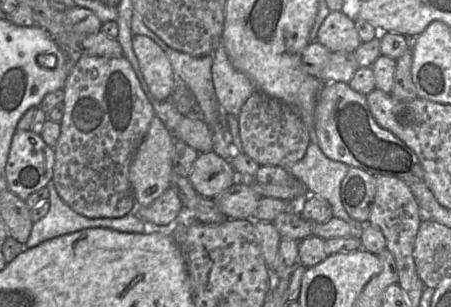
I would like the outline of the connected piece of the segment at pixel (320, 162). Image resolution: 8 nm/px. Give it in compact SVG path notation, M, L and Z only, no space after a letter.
M316 140L310 142L306 154L300 161L282 168L304 183L310 195L326 199L332 207L333 216L351 225L360 239L364 224L353 219L341 201L340 187L349 169L347 164L326 157Z

